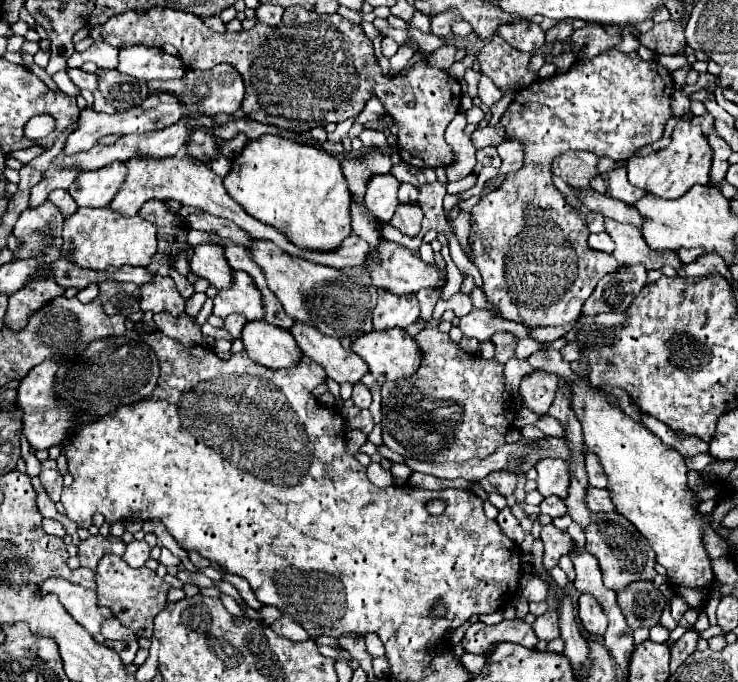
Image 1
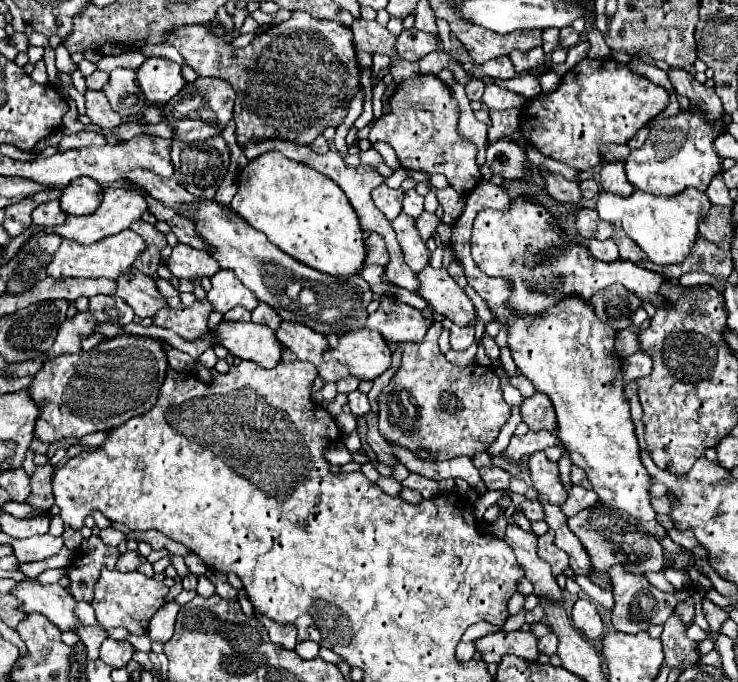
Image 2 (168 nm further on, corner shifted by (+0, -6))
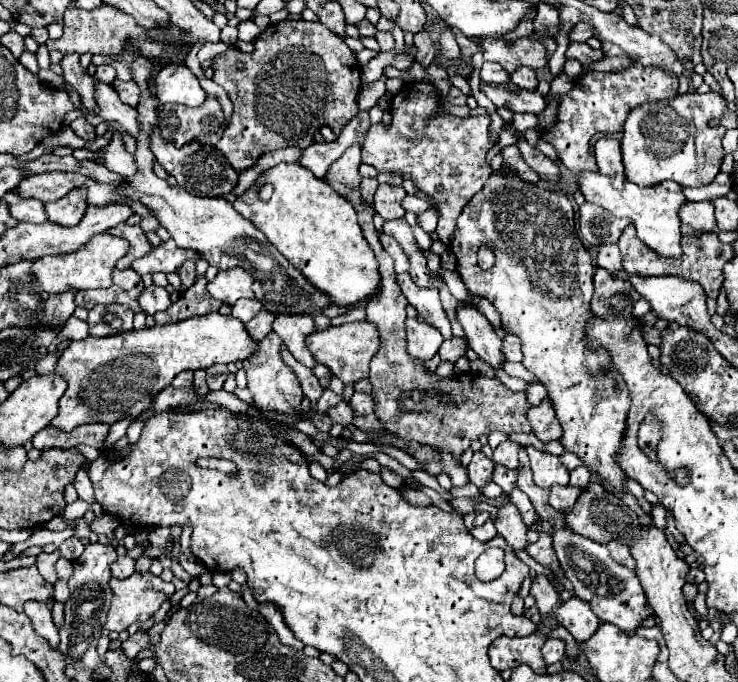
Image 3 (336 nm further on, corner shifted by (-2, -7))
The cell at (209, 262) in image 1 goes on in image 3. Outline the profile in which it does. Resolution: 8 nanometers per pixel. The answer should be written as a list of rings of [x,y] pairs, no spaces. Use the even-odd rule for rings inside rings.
[[[163,241],[159,247],[151,249],[151,255],[143,255],[143,259],[135,259],[135,263],[131,263],[131,269],[137,271],[139,275],[147,275],[147,273],[173,273],[181,267],[183,261],[193,259],[197,253],[195,251],[187,251],[187,249],[179,249],[175,245],[175,241]]]

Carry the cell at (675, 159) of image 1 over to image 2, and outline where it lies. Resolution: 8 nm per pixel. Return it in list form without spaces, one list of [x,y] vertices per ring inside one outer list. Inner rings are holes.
[[[681,112],[661,122],[651,122],[651,134],[643,148],[631,150],[625,160],[627,180],[643,192],[657,196],[681,194],[681,190],[693,186],[697,190],[707,190],[711,178],[719,174],[721,160],[713,148],[715,136],[721,134],[721,126],[709,124],[701,114]]]

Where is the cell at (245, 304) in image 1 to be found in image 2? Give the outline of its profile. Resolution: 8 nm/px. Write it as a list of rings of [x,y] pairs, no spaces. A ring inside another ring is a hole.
[[[219,270],[211,278],[211,284],[213,284],[213,288],[207,292],[207,298],[213,304],[215,312],[225,314],[227,310],[231,310],[235,306],[253,310],[257,306],[255,294],[249,288],[245,288],[231,270]]]

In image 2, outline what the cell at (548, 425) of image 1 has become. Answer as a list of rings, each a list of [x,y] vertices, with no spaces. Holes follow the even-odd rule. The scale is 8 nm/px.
[[[529,430],[525,436],[513,436],[509,446],[503,450],[505,456],[513,460],[521,460],[523,454],[533,454],[537,450],[543,450],[547,446],[555,446],[557,436],[555,432],[533,432]]]

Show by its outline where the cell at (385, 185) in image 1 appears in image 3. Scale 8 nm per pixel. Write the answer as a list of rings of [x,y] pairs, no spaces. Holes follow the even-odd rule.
[[[379,185],[373,197],[373,209],[385,219],[401,219],[405,215],[405,209],[401,207],[401,201],[407,193],[403,187],[391,187],[391,185]]]

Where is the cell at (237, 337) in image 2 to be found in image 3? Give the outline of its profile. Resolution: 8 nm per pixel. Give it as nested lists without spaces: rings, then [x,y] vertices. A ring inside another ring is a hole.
[[[221,313],[191,317],[171,325],[133,329],[111,337],[87,337],[73,341],[63,351],[55,367],[55,373],[65,377],[69,387],[59,401],[59,415],[51,425],[63,431],[73,431],[83,423],[113,425],[125,415],[137,417],[151,405],[151,397],[171,385],[173,377],[181,371],[243,361],[251,357],[255,349],[257,343],[251,341],[243,323]]]

